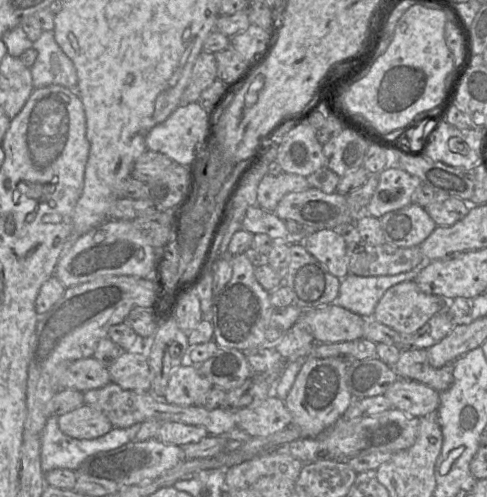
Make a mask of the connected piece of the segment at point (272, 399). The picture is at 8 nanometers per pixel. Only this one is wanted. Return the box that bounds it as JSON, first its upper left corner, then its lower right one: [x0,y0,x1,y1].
[236,393,293,437]

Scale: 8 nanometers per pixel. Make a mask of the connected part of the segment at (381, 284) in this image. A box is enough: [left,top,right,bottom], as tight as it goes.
[335,269,418,319]

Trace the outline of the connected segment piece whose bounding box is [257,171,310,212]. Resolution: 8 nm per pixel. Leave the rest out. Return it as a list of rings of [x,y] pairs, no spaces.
[[[282,172],[277,176],[265,174],[257,187],[257,205],[274,212],[279,201],[288,193],[301,192],[310,188],[307,178]]]

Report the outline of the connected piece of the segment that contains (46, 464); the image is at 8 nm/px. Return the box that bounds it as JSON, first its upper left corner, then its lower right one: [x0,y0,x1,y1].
[40,415,142,474]

